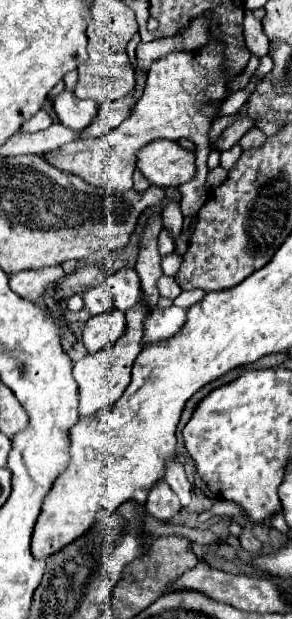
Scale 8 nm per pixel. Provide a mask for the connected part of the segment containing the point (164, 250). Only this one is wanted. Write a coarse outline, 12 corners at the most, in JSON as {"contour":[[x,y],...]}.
{"contour":[[167,230],[159,234],[159,254],[173,254],[175,242]]}

